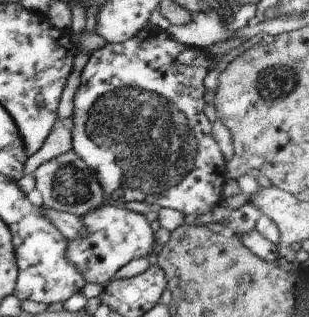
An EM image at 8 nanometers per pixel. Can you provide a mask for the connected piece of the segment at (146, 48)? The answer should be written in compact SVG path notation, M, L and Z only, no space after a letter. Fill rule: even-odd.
M150 25L134 34L134 37L116 44L104 44L92 53L89 53L88 61L82 67L79 75L80 87L74 94L72 103L72 131L70 145L71 149L85 162L92 171L96 181L102 185L104 190L105 203L121 204L129 201L146 202L146 205L158 205L161 208L172 208L175 211L186 215L196 215L196 218L201 218L204 213L208 213L214 205L218 205L222 199L222 188L226 183L226 165L225 159L216 145L216 142L211 137L211 123L209 108L205 105L204 94L206 92L203 87L203 79L209 71L208 67L212 65L207 51L194 49L194 47L186 47L180 45L178 41L170 39L166 35L166 30L153 29Z

